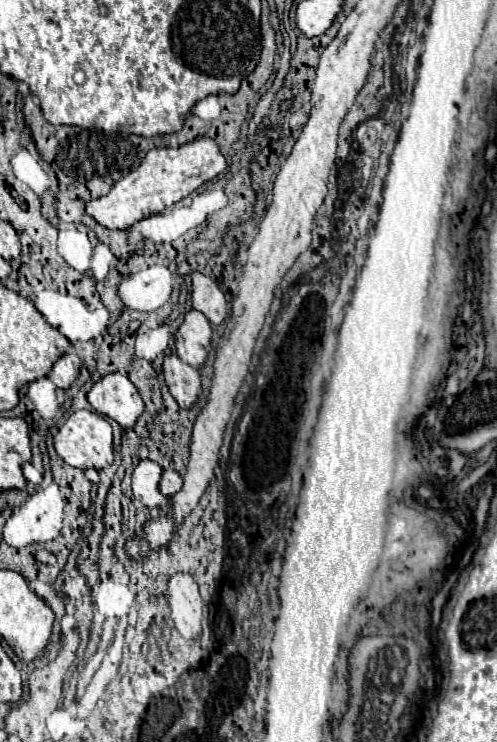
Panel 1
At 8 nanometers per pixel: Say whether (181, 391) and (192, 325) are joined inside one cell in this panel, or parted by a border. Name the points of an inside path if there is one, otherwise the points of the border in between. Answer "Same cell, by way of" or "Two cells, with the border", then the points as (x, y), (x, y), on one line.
Two cells, with the border (176, 353), (179, 355), (179, 358), (183, 360), (183, 362), (186, 362), (187, 364), (189, 364), (189, 366), (193, 366), (193, 368), (200, 369)

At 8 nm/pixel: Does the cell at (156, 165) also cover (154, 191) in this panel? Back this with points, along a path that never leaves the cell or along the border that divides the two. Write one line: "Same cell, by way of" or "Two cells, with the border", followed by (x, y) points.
Same cell, by way of (158, 178)

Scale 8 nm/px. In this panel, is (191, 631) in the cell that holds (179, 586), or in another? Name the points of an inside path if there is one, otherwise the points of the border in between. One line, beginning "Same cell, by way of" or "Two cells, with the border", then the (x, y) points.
Same cell, by way of (187, 615)

